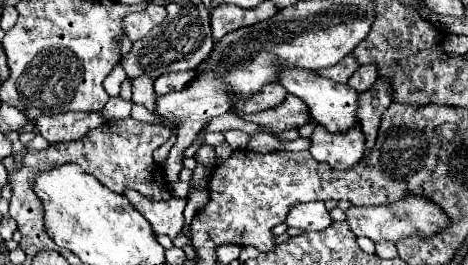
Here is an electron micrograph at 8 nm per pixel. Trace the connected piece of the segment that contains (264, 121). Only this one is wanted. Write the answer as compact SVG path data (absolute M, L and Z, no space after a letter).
M288 94L286 100L282 102L282 106L270 108L266 112L252 114L246 120L256 122L264 132L278 134L278 132L292 130L292 128L300 128L300 126L308 124L310 122L310 114L308 114L306 104L298 96Z

